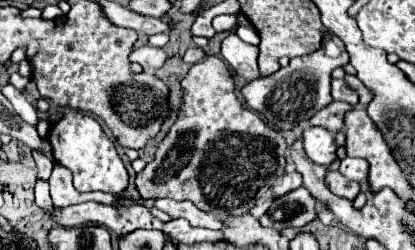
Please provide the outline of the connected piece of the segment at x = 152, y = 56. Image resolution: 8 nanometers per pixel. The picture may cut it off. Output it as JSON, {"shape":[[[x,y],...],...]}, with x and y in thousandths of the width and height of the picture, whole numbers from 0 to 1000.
{"shape":[[[349,180],[349,188],[325,196],[325,204],[311,220],[311,236],[316,236],[316,252],[335,252],[349,284],[378,284],[383,268],[393,268],[402,220],[398,220],[393,196]]]}

